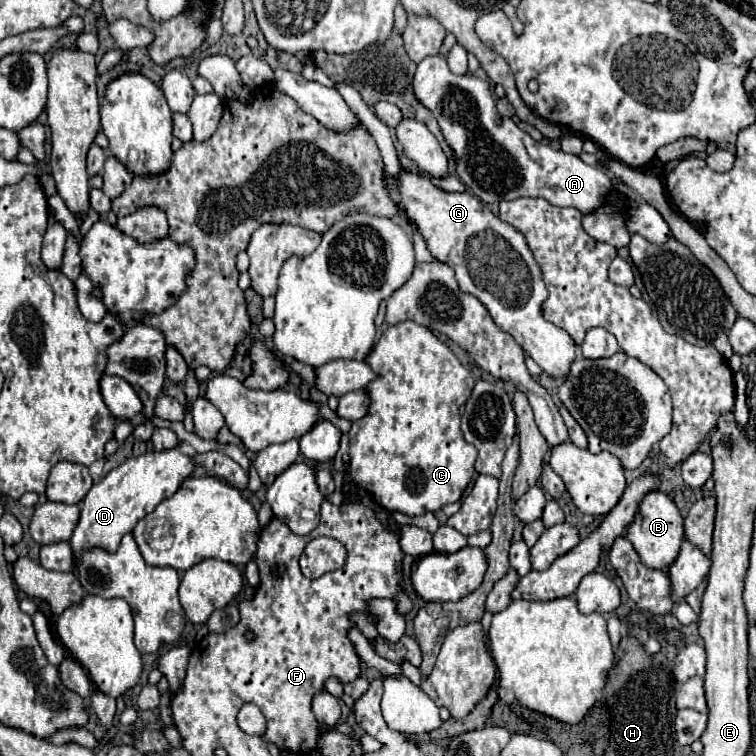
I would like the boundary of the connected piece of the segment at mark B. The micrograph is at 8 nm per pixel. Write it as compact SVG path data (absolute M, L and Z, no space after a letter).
M658 489L648 491L638 505L634 521L626 527L624 537L640 553L640 559L644 561L644 565L648 565L652 569L666 569L668 565L672 565L672 561L676 561L680 545L684 541L684 519L680 515L674 499L670 499L666 493L662 493Z

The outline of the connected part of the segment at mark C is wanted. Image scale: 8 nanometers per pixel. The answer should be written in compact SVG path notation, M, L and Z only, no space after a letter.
M402 321L388 327L366 357L366 363L376 373L376 379L366 387L366 393L370 395L368 413L354 421L348 433L348 479L370 493L378 505L384 505L384 509L398 511L408 517L422 515L426 511L434 513L444 505L458 501L474 477L476 461L476 447L466 443L458 411L460 405L468 401L474 387L470 371L428 327L414 321Z

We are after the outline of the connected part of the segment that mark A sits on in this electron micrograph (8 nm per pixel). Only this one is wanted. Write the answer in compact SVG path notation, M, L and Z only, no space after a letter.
M442 55L418 63L412 87L416 99L434 113L444 139L454 149L460 181L482 203L542 197L556 207L574 207L588 215L602 207L614 191L616 181L604 169L534 141L510 117L498 115L490 85L470 73L454 75Z

